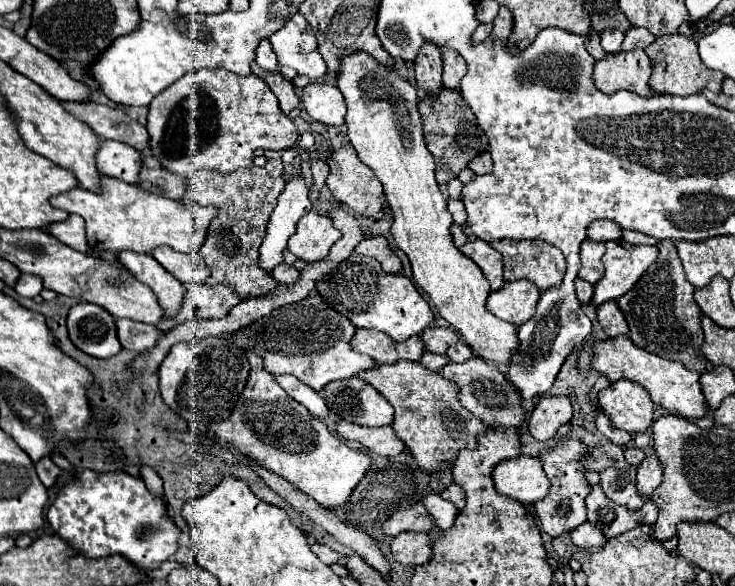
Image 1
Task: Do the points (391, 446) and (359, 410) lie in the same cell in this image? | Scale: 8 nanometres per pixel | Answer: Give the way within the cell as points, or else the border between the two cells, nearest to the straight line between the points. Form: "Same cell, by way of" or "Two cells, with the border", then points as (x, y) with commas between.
Two cells, with the border (338, 418), (346, 420), (347, 422), (352, 422), (358, 425), (368, 427), (383, 427), (391, 425)

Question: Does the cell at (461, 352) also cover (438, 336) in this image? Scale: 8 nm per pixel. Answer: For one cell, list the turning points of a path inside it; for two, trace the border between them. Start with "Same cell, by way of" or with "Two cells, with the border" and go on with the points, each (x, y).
Two cells, with the border (445, 356), (445, 354), (448, 352), (448, 349), (452, 345), (458, 343), (460, 339)

